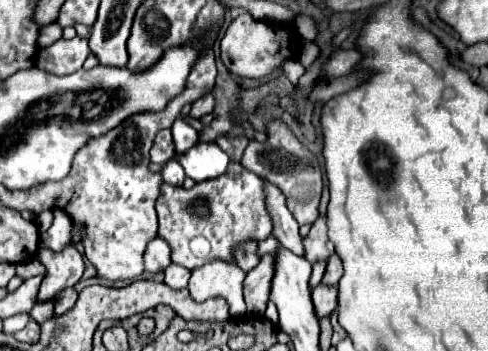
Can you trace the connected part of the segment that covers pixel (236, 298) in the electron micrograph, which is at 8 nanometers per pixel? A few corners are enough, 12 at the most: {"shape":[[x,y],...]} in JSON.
{"shape":[[226,262],[191,270],[188,292],[196,302],[224,298],[230,316],[246,314],[244,272]]}

